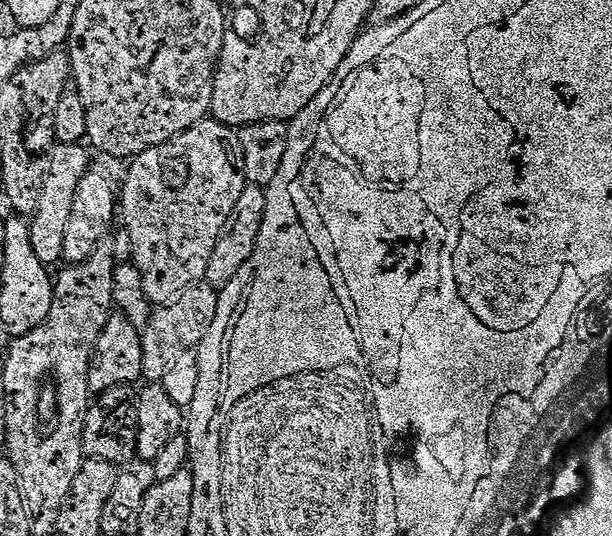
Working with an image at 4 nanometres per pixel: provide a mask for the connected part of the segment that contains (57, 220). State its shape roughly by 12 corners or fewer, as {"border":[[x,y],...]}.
{"border":[[58,144],[38,211],[32,249],[47,266],[64,257],[64,230],[90,156]]}

